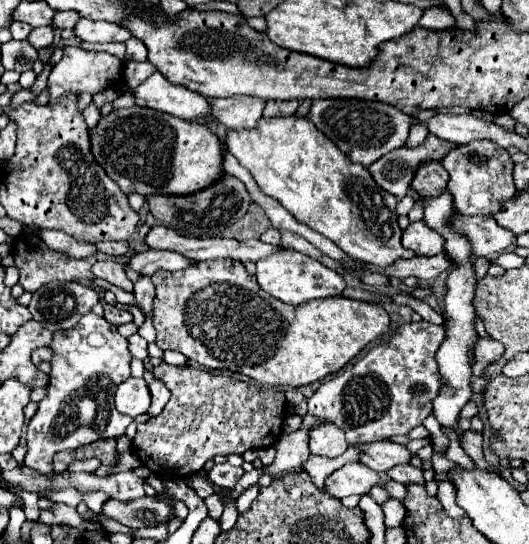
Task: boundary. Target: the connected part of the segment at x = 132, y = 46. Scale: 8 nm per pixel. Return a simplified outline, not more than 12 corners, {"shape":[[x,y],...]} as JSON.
{"shape":[[126,40],[126,62],[146,60],[148,52],[142,42]]}

